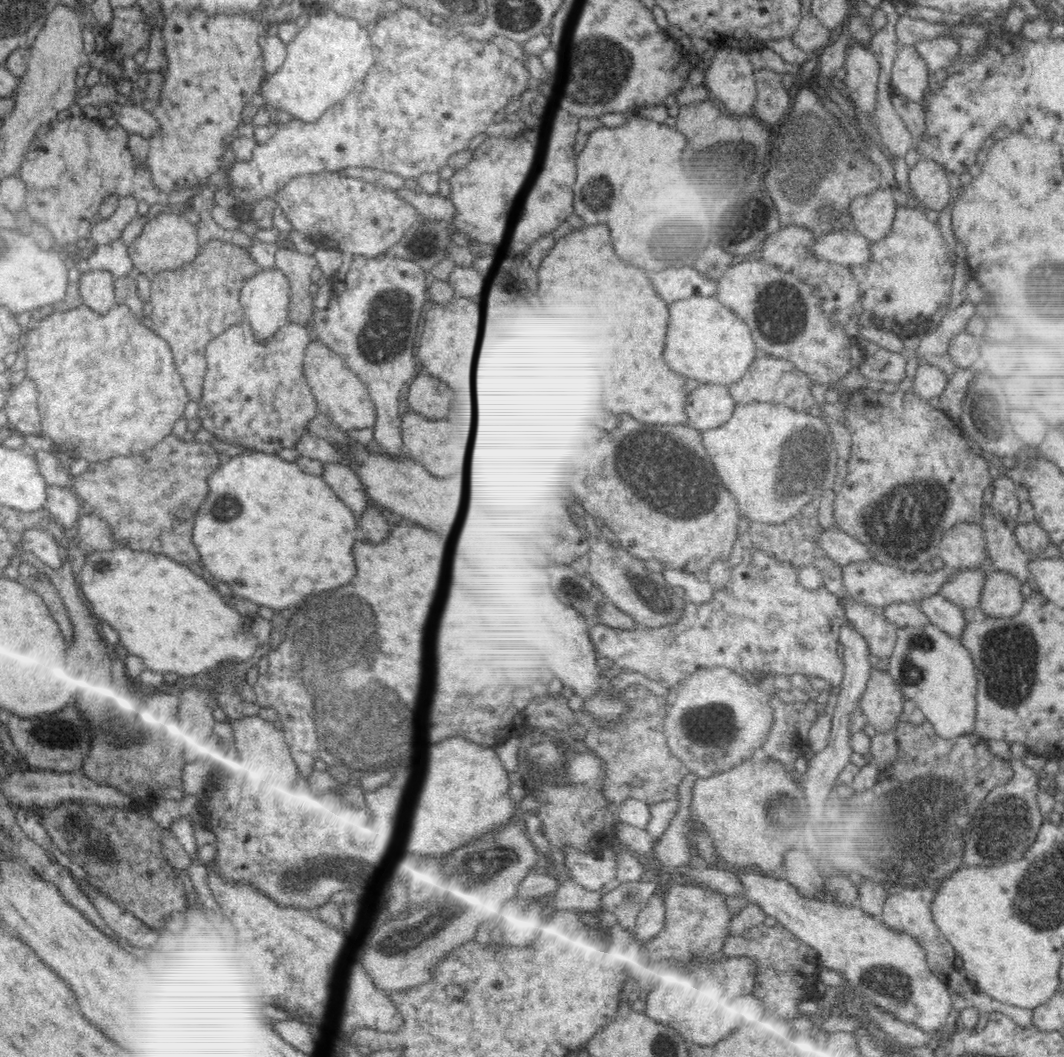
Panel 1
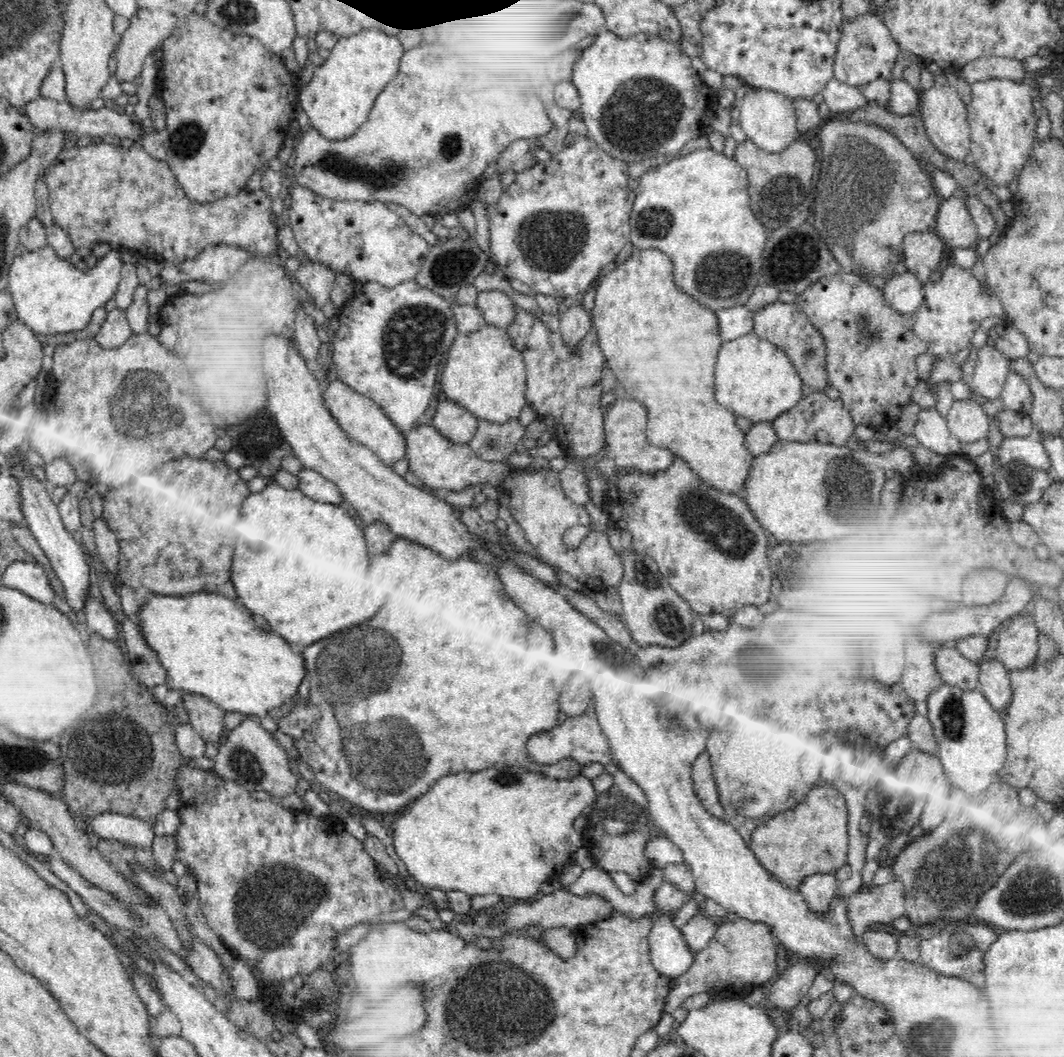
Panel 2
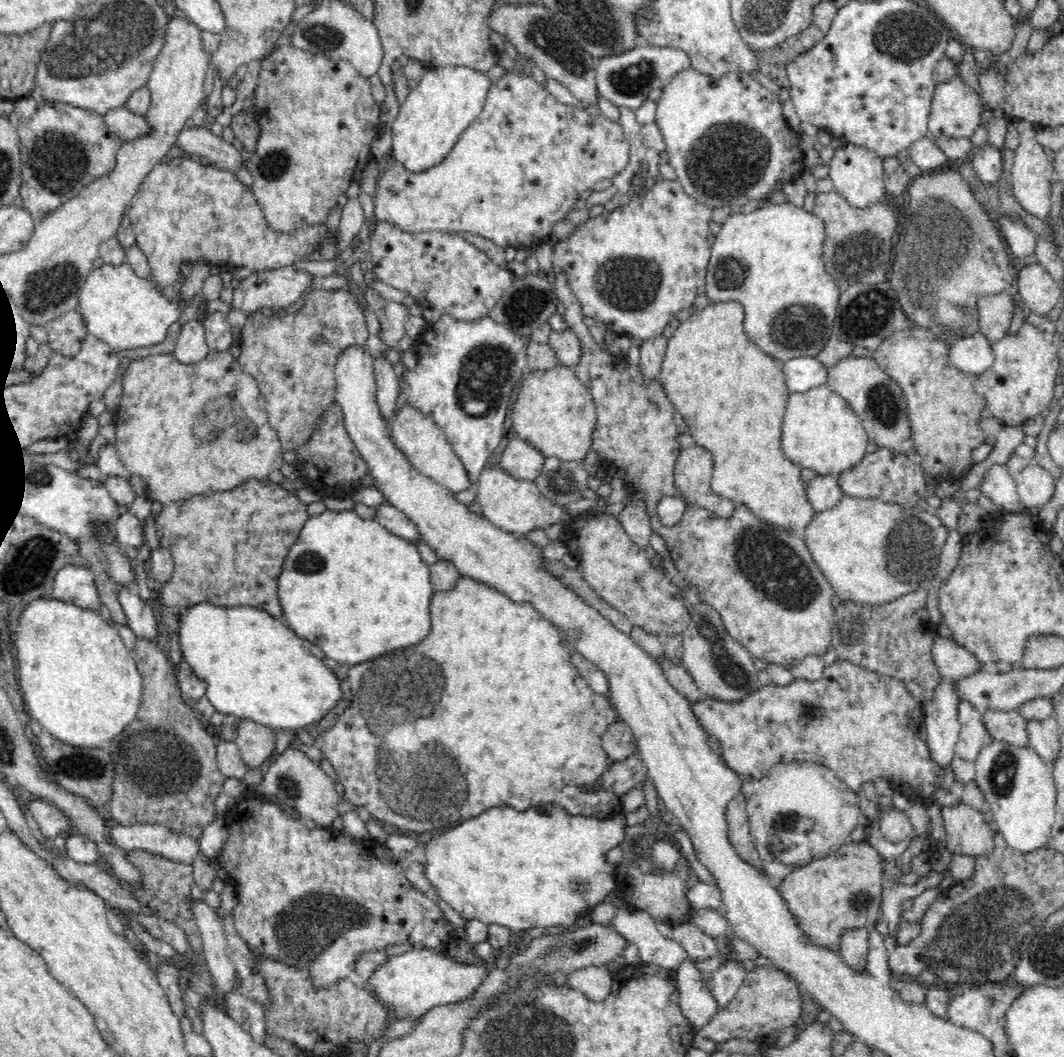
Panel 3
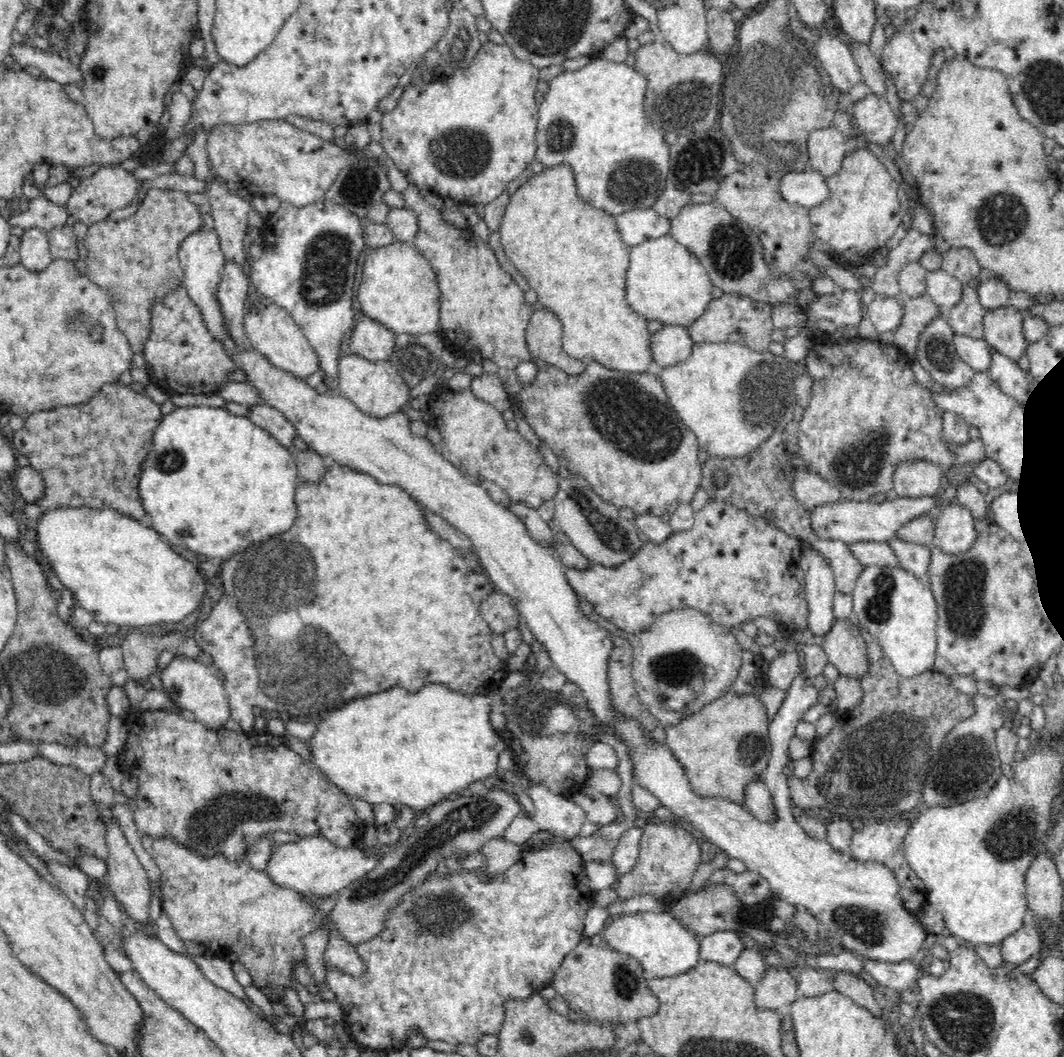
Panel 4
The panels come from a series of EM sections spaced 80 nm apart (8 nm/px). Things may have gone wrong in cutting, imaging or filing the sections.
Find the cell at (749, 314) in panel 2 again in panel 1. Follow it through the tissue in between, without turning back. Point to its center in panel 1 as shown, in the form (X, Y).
(672, 284)

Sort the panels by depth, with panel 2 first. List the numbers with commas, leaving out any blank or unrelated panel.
2, 3, 4, 1

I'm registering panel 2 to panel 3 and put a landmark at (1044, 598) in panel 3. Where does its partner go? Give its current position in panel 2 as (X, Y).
(978, 532)

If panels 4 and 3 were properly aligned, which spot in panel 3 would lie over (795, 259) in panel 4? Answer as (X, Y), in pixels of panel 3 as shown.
(944, 421)

